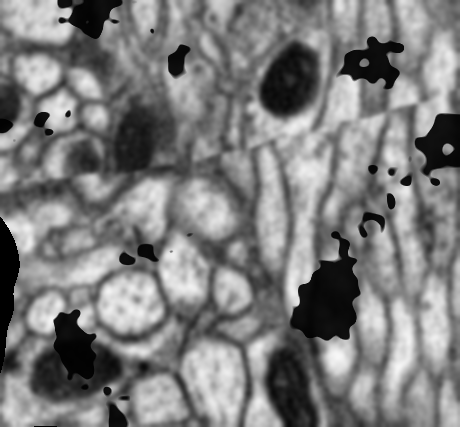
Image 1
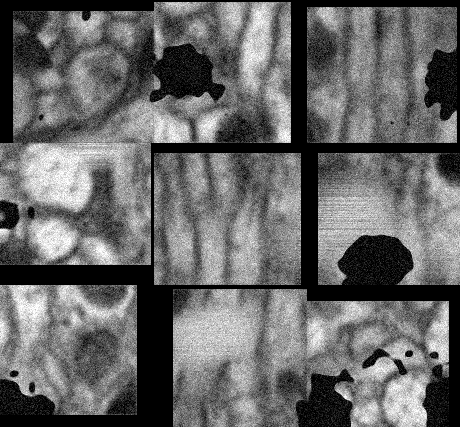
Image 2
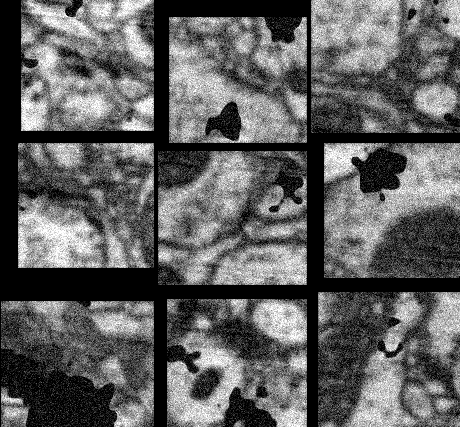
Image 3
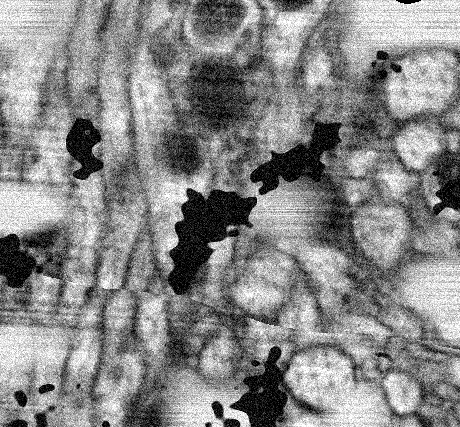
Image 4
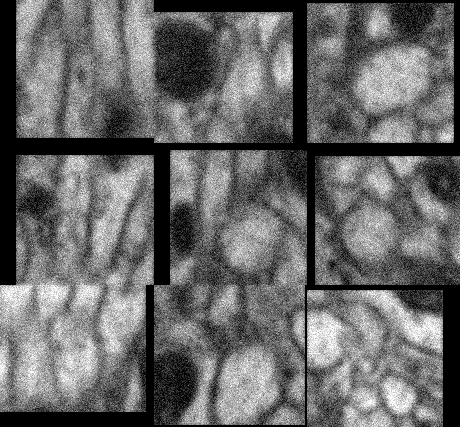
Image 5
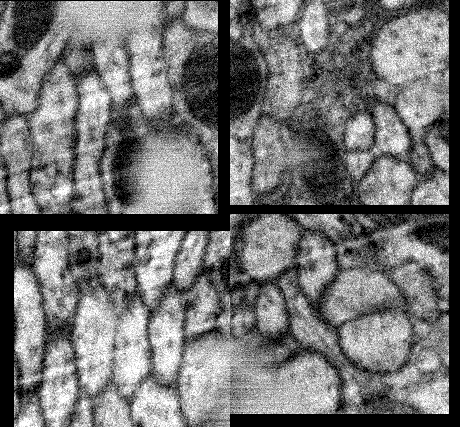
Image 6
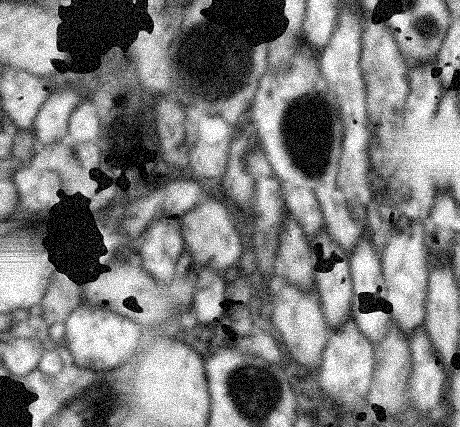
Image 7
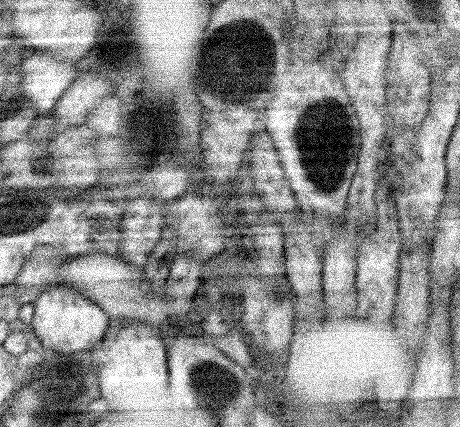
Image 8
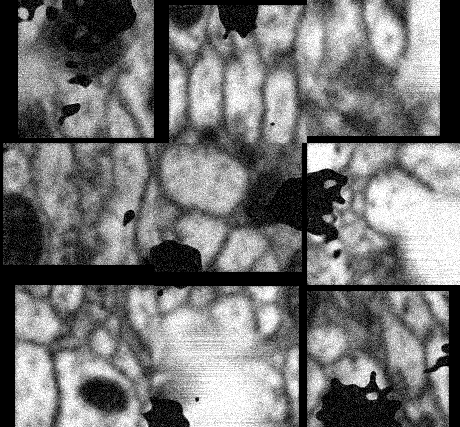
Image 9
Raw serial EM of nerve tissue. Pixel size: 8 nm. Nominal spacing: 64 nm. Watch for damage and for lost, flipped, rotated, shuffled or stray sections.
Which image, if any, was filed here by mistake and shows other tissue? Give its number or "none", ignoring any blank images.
3

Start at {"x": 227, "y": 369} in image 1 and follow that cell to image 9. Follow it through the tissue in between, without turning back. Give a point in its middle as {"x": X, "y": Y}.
{"x": 23, "y": 387}

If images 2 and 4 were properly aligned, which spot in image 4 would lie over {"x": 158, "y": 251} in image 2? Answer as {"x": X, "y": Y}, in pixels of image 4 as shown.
{"x": 102, "y": 385}

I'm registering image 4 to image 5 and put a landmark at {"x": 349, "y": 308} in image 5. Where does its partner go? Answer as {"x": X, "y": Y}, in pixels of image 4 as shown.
{"x": 383, "y": 309}

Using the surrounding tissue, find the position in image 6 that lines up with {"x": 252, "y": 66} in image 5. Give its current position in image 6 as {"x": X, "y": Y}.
{"x": 292, "y": 77}

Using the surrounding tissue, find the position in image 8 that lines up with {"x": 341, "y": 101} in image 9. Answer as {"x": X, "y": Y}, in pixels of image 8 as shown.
{"x": 343, "y": 422}

